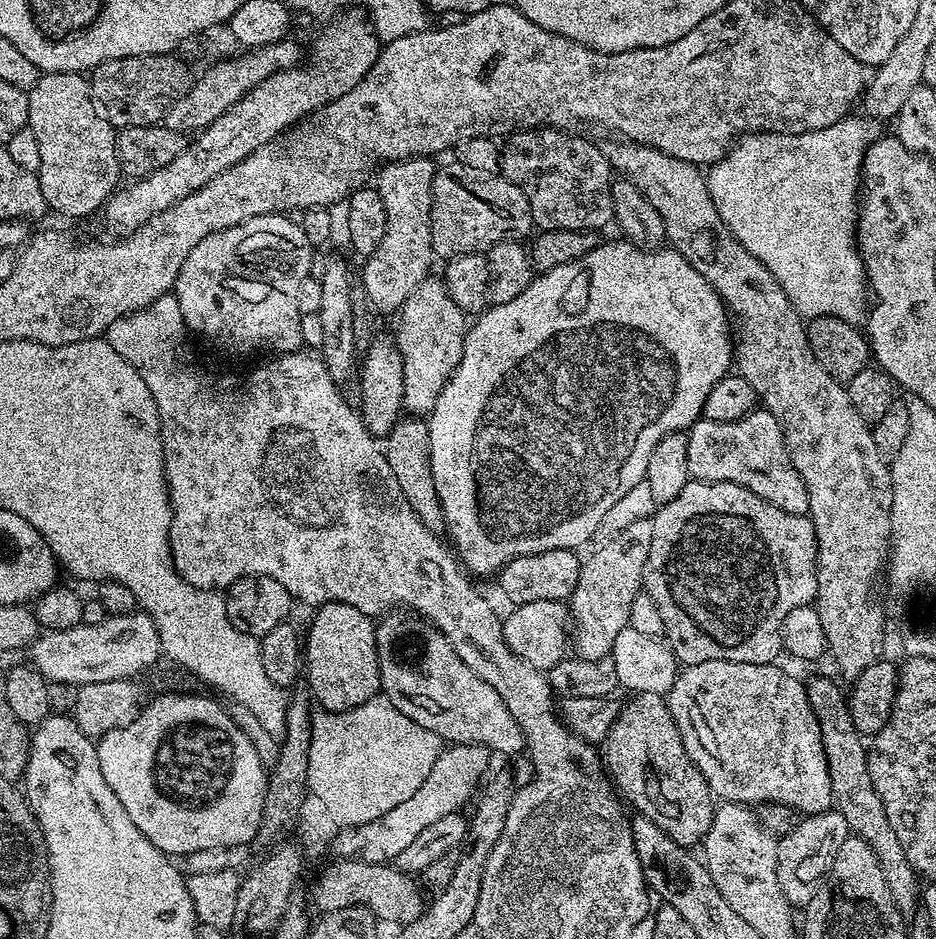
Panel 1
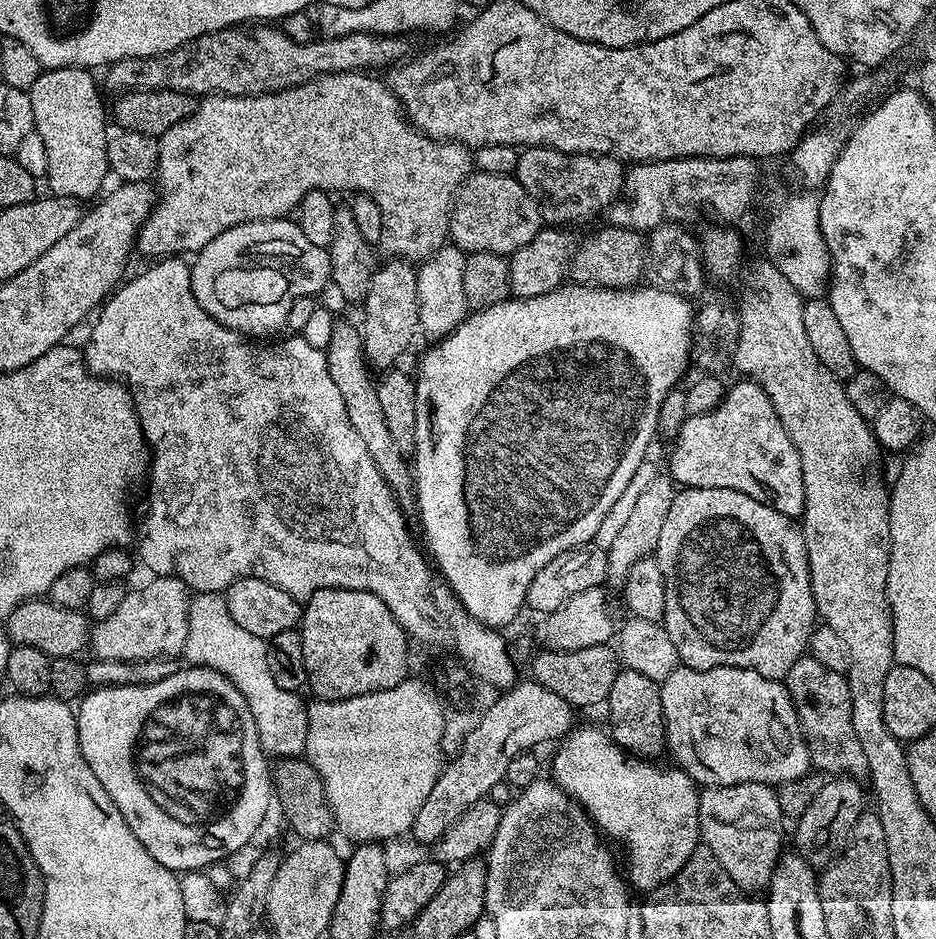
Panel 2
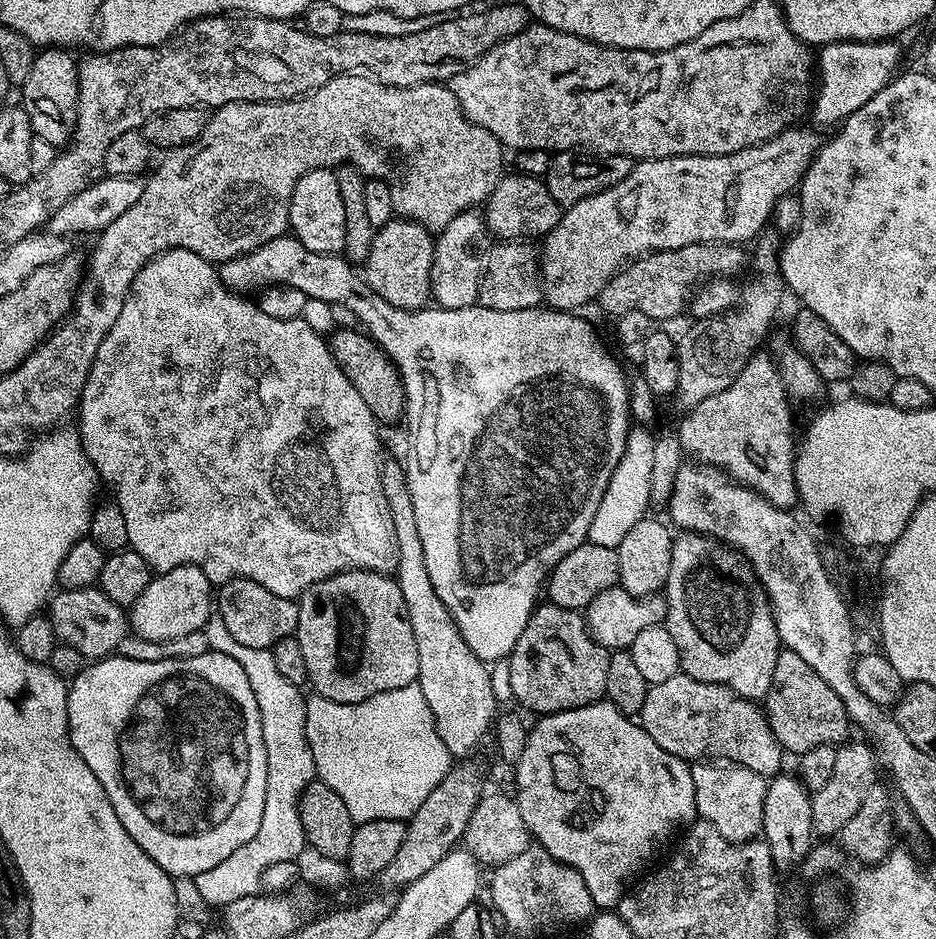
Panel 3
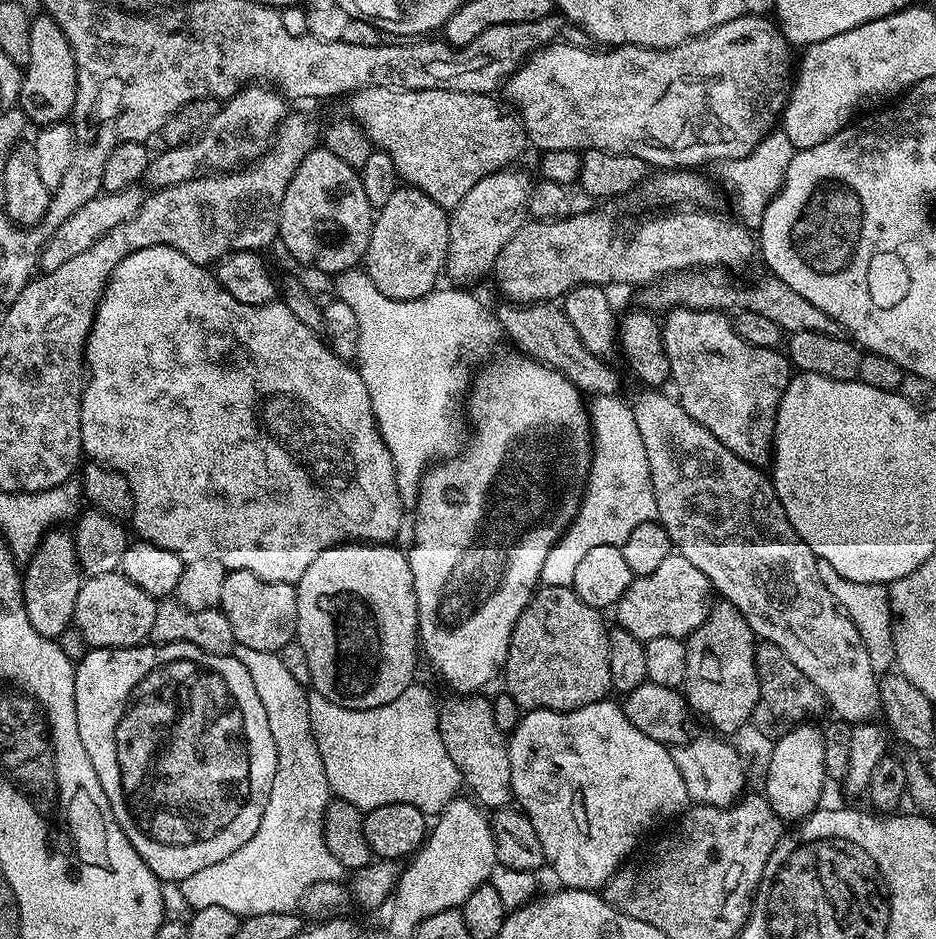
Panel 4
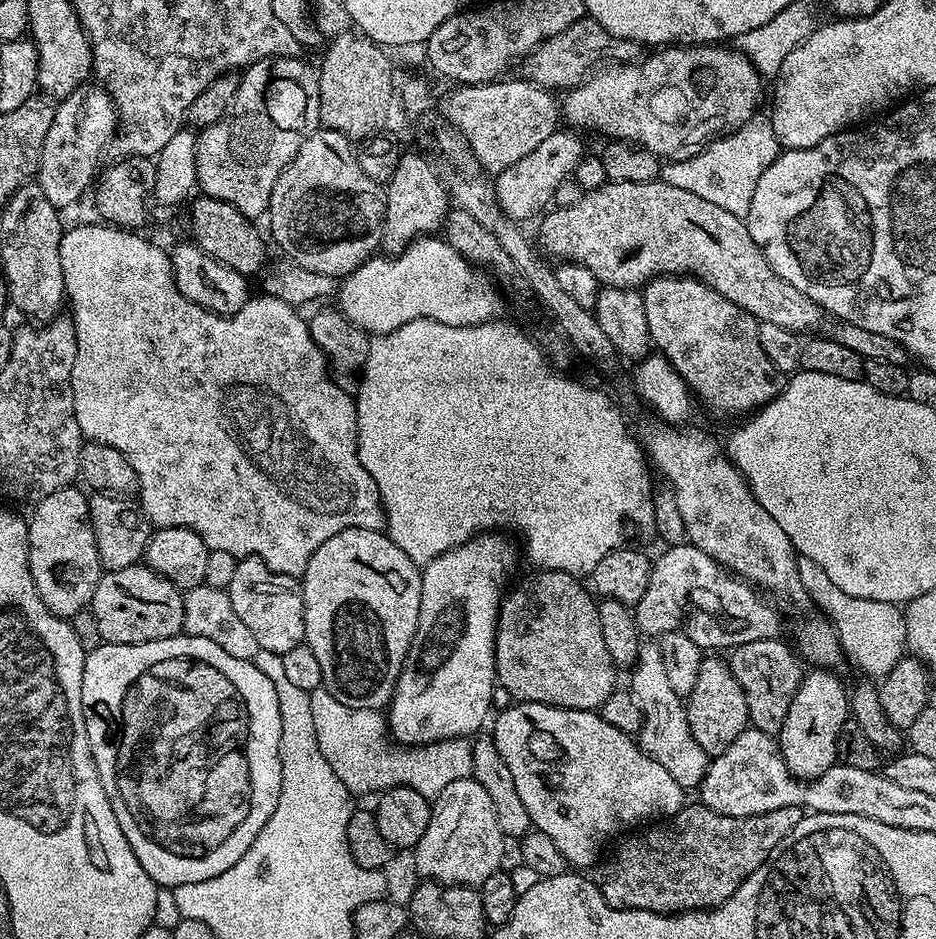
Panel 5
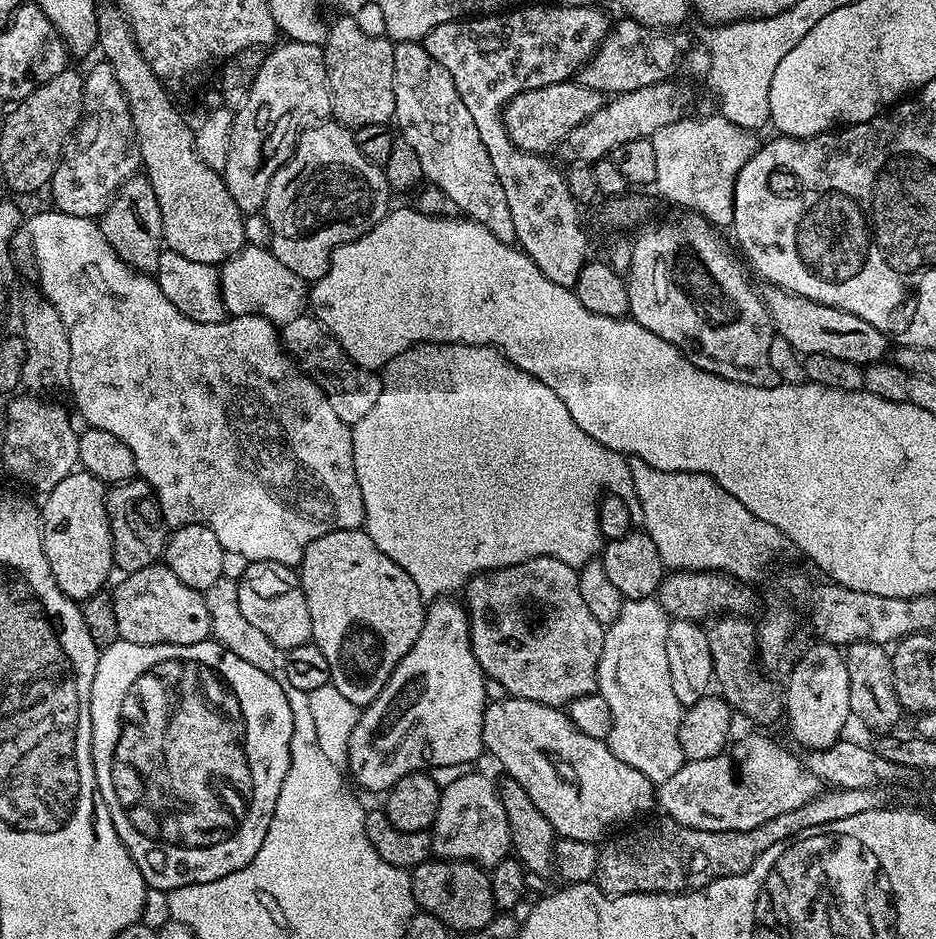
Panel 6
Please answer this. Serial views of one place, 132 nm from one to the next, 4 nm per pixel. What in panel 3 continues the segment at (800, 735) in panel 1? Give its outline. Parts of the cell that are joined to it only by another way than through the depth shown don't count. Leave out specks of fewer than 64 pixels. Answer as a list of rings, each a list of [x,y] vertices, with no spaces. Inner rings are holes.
[[[683,674],[666,678],[666,682],[649,687],[638,720],[662,750],[680,760],[703,762],[709,759],[741,764],[754,770],[754,774],[771,778],[781,771],[780,763],[786,759],[763,707],[721,684],[702,682]]]

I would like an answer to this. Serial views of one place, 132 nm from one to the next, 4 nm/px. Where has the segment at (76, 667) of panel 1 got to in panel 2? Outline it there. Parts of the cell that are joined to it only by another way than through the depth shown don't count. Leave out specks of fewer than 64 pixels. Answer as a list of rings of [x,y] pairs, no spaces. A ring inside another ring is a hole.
[[[156,576],[141,588],[125,591],[118,610],[90,632],[90,652],[96,660],[158,660],[176,658],[186,646],[190,589],[176,576]]]

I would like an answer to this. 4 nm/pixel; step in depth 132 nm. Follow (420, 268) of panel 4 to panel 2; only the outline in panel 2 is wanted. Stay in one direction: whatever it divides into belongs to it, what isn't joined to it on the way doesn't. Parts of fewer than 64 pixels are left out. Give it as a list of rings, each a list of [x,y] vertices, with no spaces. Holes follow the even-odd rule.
[[[392,258],[384,263],[377,267],[374,282],[370,282],[370,294],[362,305],[364,359],[373,369],[380,368],[379,370],[391,369],[395,365],[392,363],[396,356],[402,355],[420,332],[416,268],[409,261],[399,258]]]

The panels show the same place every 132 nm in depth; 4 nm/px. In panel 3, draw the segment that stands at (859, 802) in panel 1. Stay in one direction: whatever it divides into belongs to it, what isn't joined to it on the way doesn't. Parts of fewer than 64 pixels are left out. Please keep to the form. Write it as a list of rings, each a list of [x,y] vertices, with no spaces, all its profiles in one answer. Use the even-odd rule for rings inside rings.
[[[784,648],[778,654],[774,678],[770,682],[768,695],[762,701],[762,707],[768,713],[774,738],[778,738],[785,753],[799,754],[806,750],[814,750],[814,746],[823,744],[839,746],[849,739],[850,721],[842,698],[838,698],[838,694],[816,671],[806,666],[806,662],[789,648]]]

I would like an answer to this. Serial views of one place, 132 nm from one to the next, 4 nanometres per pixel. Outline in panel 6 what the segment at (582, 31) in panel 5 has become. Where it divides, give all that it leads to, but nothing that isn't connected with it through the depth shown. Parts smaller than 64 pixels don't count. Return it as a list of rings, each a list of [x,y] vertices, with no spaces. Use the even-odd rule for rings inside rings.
[[[631,18],[623,19],[609,27],[596,53],[580,69],[578,82],[582,86],[590,86],[590,90],[598,90],[602,94],[619,94],[642,90],[642,86],[654,86],[654,82],[677,75],[676,67],[680,64],[684,48],[675,31],[640,24]]]

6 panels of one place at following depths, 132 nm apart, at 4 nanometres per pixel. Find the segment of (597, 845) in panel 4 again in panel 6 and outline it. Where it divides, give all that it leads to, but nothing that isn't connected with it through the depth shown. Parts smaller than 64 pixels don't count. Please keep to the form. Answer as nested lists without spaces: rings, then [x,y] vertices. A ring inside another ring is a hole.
[[[515,698],[489,703],[484,709],[484,746],[487,755],[492,755],[508,771],[505,773],[511,779],[516,780],[518,786],[522,786],[522,790],[526,790],[526,794],[530,794],[530,802],[534,802],[534,806],[538,806],[538,810],[542,810],[542,814],[546,814],[546,820],[550,822],[557,837],[560,838],[599,841],[599,836],[607,828],[612,828],[615,824],[622,823],[623,820],[632,820],[639,812],[648,812],[651,808],[654,808],[654,801],[658,796],[657,789],[654,787],[652,780],[646,778],[646,774],[642,774],[642,770],[634,770],[634,766],[626,766],[626,762],[622,762],[622,758],[614,758],[614,754],[607,742],[598,738],[590,738],[590,734],[584,734],[582,730],[578,730],[578,726],[574,726],[574,722],[568,717],[567,711],[559,708],[551,708],[538,702]]]

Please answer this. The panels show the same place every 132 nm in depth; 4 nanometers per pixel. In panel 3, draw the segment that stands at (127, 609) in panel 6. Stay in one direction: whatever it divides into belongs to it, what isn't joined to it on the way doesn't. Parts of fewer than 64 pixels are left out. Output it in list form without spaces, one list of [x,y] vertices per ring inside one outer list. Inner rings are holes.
[[[98,586],[57,591],[46,605],[46,615],[57,641],[74,646],[74,650],[82,653],[88,662],[113,655],[118,642],[122,642],[130,632],[125,609],[106,598],[106,594]]]

